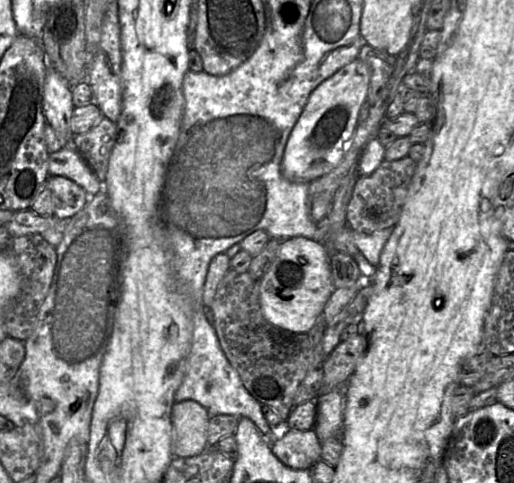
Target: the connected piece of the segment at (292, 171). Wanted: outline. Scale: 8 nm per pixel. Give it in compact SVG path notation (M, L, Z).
M356 58L310 93L285 146L282 172L286 178L310 183L335 169L353 139L360 107L367 101L368 88L369 69Z

